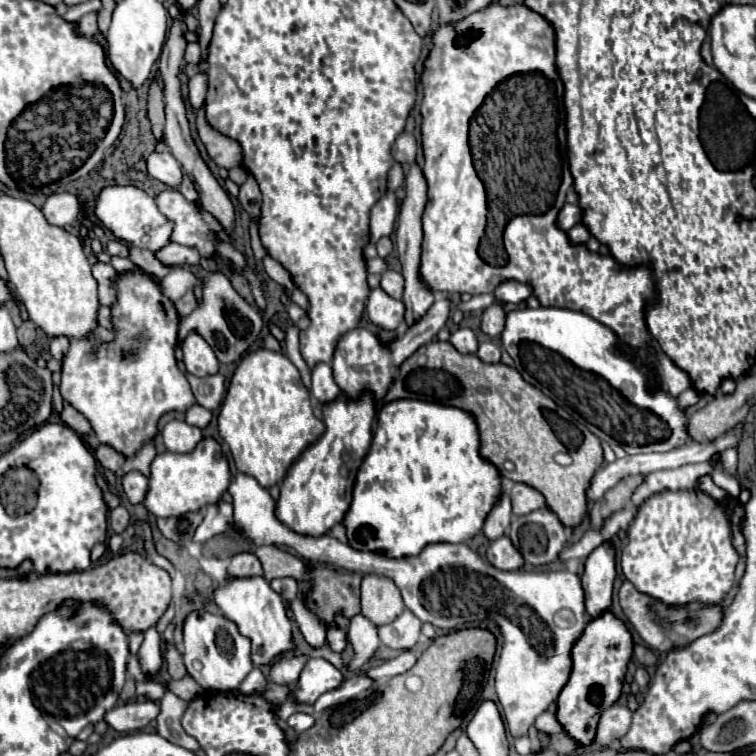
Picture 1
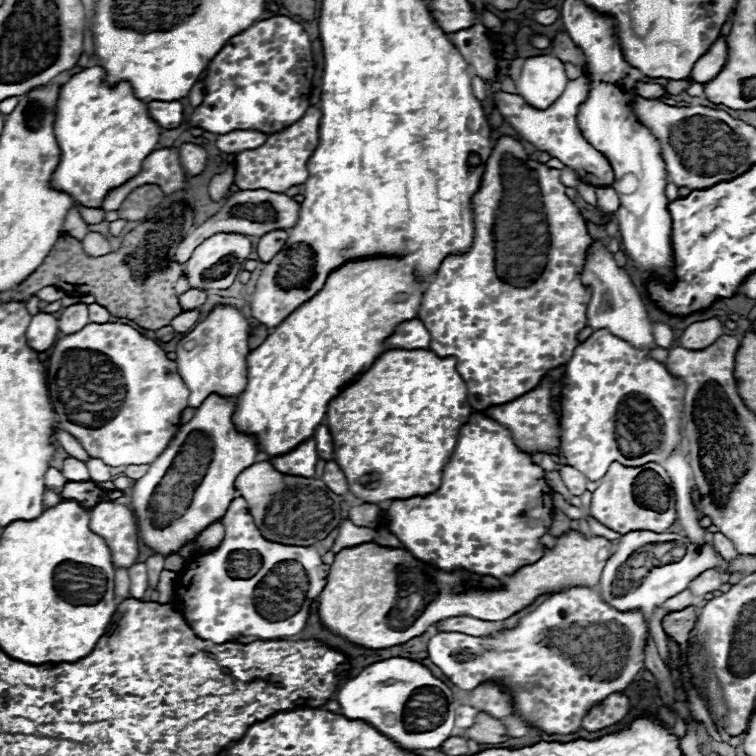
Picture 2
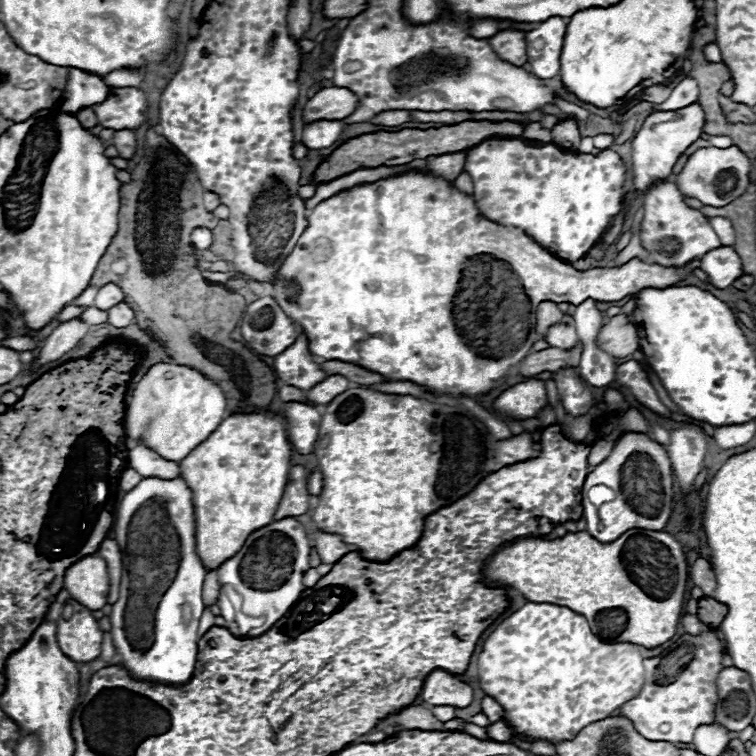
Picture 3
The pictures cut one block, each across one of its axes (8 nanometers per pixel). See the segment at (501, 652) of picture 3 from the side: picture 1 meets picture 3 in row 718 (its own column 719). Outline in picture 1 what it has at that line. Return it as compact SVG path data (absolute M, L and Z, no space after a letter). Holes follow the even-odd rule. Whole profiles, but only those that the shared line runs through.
M666 490L648 498L632 520L628 528L628 544L620 554L620 566L626 580L630 580L640 592L674 606L684 606L692 600L700 600L706 606L720 604L734 584L736 564L738 554L732 546L730 520L722 506L700 490Z

